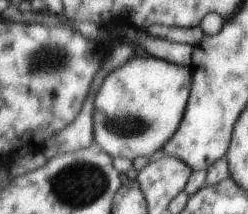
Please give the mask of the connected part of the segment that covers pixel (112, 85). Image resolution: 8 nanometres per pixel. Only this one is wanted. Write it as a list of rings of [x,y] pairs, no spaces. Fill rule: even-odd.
[[[150,54],[132,56],[113,69],[97,91],[93,109],[93,138],[108,155],[152,158],[172,139],[188,103],[193,82],[189,66],[176,65]]]

